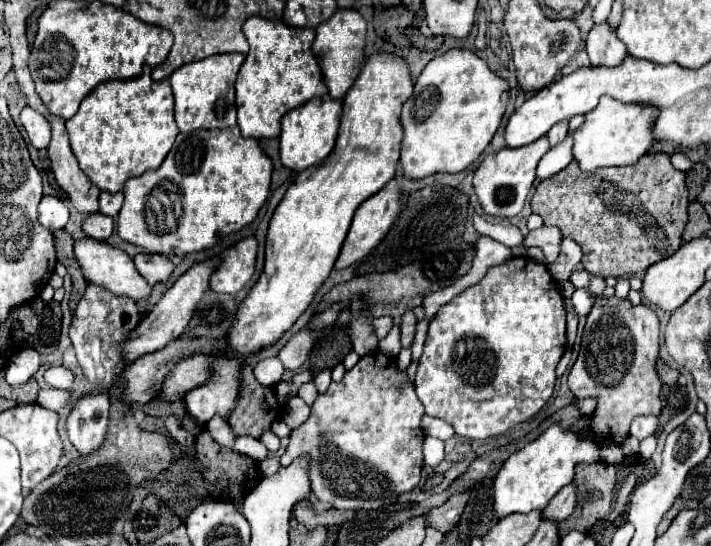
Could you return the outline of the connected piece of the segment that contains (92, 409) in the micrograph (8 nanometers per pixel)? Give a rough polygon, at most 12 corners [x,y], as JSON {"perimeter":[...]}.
{"perimeter":[[93,388],[67,418],[71,444],[89,456],[103,444],[109,396]]}

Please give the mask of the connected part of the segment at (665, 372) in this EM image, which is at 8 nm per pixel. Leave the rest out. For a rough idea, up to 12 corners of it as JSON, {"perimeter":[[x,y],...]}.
{"perimeter":[[659,364],[657,372],[667,384],[677,382],[679,372],[667,364]]}

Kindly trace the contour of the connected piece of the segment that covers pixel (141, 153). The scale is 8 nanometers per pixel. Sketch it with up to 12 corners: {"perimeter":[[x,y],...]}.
{"perimeter":[[151,68],[65,126],[97,188],[157,170],[179,134]]}

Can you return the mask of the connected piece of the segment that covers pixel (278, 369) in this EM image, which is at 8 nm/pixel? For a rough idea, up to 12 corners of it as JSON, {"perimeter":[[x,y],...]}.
{"perimeter":[[265,358],[255,366],[255,378],[267,386],[277,386],[283,364]]}

